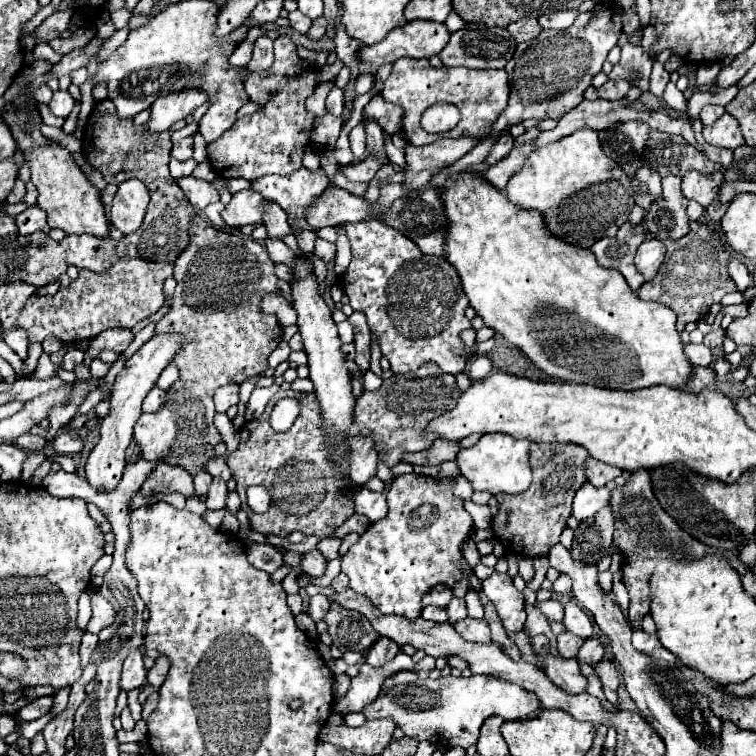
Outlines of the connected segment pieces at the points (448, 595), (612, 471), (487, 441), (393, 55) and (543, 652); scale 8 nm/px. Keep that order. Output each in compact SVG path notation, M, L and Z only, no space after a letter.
M435 585L433 593L435 593L435 595L427 593L427 595L423 597L423 605L439 605L439 607L445 605L445 607L447 607L449 601L453 599L453 591L451 591L447 585Z
M593 457L587 459L587 479L591 485L595 487L605 487L609 481L613 481L615 477L621 475L621 469L617 467L611 467L611 465L605 465Z
M489 433L481 437L473 447L461 449L457 453L457 465L461 475L467 477L475 491L497 493L523 493L531 483L529 467L529 439L515 439L501 433Z
M411 21L403 27L393 29L385 41L377 45L361 45L357 51L359 63L379 69L385 63L395 63L401 57L429 59L437 55L449 41L449 31L443 23L433 21Z
M543 647L539 651L533 651L537 661L543 661L545 675L557 683L567 693L581 693L587 687L585 677L579 671L579 663L575 659L563 659L559 655L551 653L551 647Z

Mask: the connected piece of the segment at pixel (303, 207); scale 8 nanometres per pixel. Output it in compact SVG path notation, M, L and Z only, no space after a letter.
M301 167L287 177L265 175L253 181L253 189L263 193L269 201L275 201L289 217L299 221L307 219L309 205L313 205L313 201L327 189L327 175L323 169L313 173Z

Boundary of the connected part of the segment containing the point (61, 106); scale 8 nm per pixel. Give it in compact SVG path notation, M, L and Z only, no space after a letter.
M55 91L53 93L53 99L49 103L49 109L51 109L53 115L65 119L73 111L73 107L75 107L75 101L73 101L73 97L67 91Z

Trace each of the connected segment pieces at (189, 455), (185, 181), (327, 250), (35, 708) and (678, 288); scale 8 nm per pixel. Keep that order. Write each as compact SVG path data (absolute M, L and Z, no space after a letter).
M193 217L189 233L193 241L175 261L173 277L177 279L177 289L173 293L173 305L155 327L155 333L177 331L187 339L185 347L173 359L181 375L169 387L163 407L157 413L143 413L137 419L133 437L141 447L143 459L147 461L161 459L163 463L179 465L189 475L193 475L197 471L205 471L207 461L215 457L215 445L221 443L221 435L215 429L213 421L216 413L213 407L213 391L221 385L241 384L263 373L267 369L267 357L281 341L277 317L261 313L261 297L269 293L279 293L281 289L277 285L279 279L275 275L275 265L271 267L271 259L267 255L263 241L259 243L251 237L233 235L229 231L217 229L205 217Z
M183 177L177 181L179 187L183 189L187 201L197 209L203 211L209 203L217 203L219 201L219 191L215 189L213 183L203 181L203 179L195 179L195 177Z
M317 239L315 243L315 251L313 251L317 257L321 257L325 263L331 263L335 259L335 245L329 243L329 241L323 241L323 239Z
M51 695L49 697L41 697L41 699L21 707L17 711L17 717L23 719L23 721L33 721L33 719L39 719L39 717L47 715L51 711L51 707L53 707L53 697Z
M691 221L689 235L679 241L665 241L667 249L665 261L653 281L647 281L637 295L641 299L657 301L667 305L677 313L677 331L681 333L689 321L699 321L701 315L707 315L713 303L721 303L727 293L737 291L735 282L727 273L727 265L733 259L733 253L727 249L723 235L713 225Z

